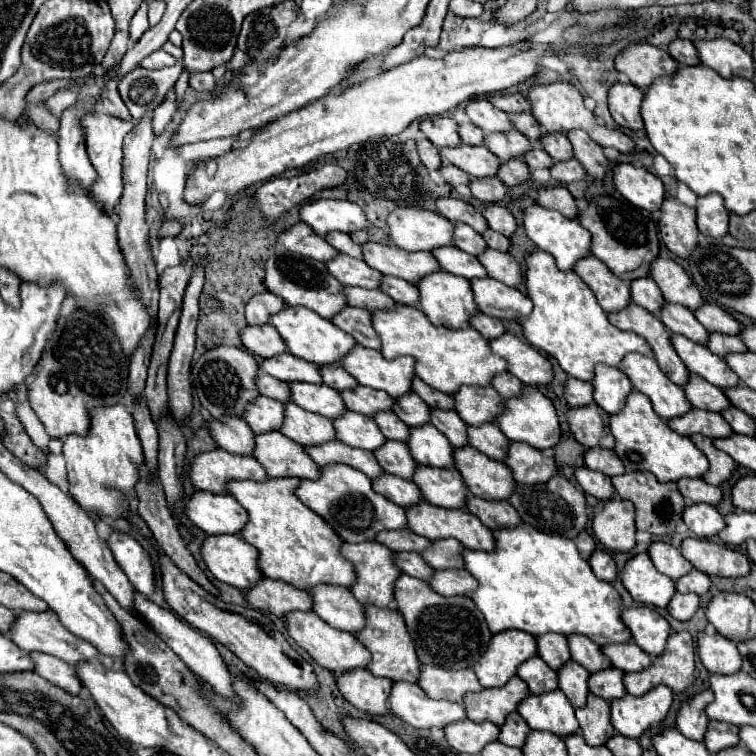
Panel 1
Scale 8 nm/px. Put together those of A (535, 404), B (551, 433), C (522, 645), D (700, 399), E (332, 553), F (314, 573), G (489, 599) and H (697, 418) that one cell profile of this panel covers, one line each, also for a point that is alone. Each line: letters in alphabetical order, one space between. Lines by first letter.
A B
C
D
E F
G
H

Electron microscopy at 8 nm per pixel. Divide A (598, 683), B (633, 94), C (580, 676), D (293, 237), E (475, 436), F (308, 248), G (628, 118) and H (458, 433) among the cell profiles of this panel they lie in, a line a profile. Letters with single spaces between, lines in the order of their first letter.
A
B G
C
D F
E
H

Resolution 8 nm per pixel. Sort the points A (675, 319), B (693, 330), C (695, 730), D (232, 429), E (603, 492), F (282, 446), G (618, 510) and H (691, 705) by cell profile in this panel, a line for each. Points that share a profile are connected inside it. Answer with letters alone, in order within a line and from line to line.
A B
C H
D
E
F
G

